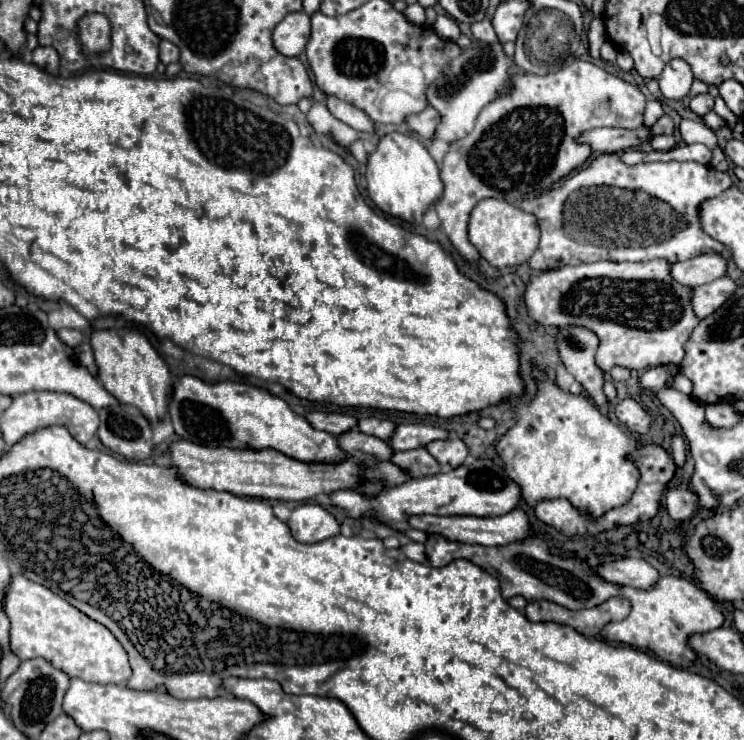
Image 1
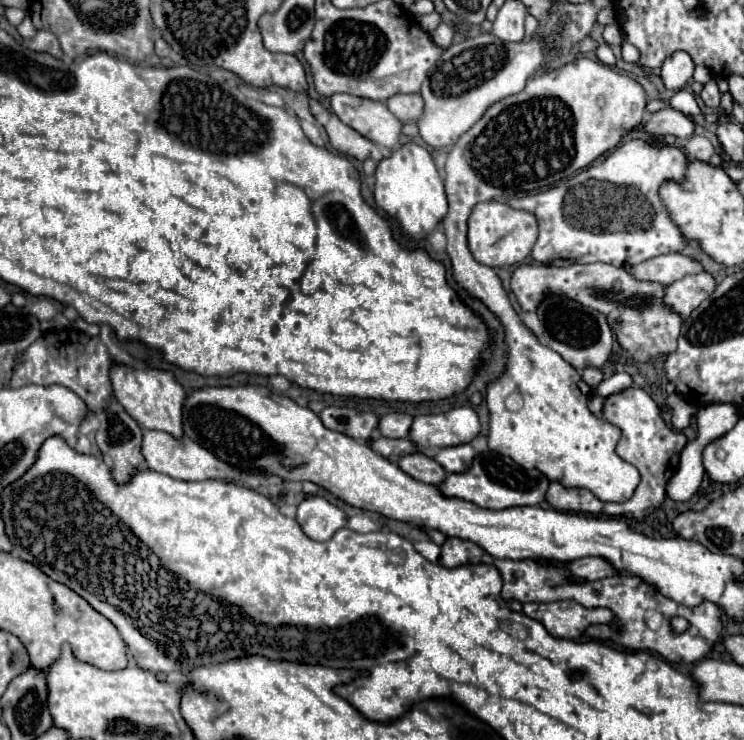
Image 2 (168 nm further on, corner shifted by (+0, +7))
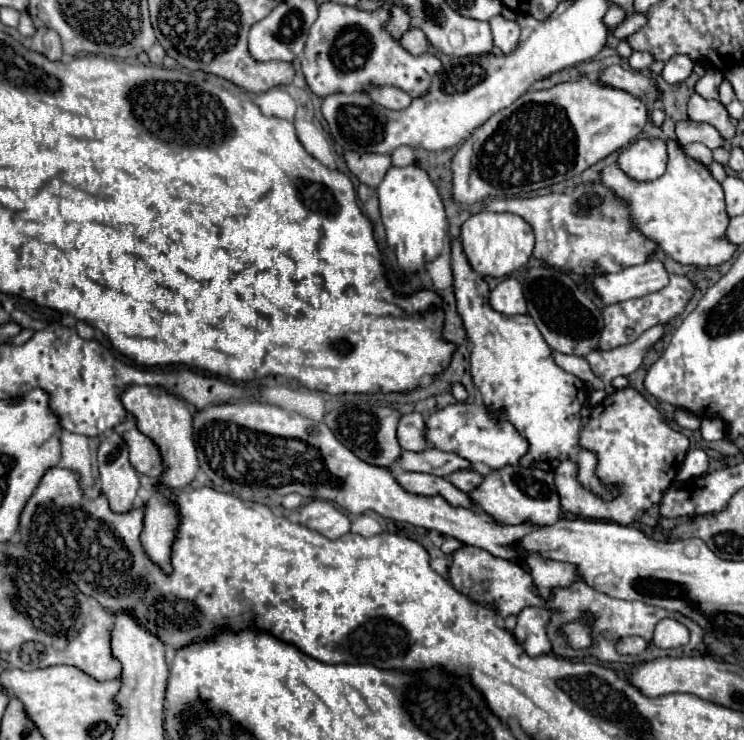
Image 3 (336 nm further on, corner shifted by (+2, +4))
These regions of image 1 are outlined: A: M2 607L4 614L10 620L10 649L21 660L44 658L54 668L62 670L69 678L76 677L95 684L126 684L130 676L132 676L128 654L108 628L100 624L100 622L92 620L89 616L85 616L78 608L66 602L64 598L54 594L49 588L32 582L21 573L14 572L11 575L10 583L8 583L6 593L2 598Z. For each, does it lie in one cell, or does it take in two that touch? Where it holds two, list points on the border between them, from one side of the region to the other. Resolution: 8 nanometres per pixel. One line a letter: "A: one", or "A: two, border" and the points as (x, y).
A: one

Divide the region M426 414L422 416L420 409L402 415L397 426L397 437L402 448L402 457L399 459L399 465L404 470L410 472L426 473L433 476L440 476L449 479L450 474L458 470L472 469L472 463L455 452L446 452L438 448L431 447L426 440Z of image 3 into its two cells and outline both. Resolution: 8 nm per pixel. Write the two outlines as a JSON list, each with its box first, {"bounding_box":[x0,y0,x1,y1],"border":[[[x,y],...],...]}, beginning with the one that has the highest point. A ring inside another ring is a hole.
[{"bounding_box":[397,409,430,453],"border":[[[420,409],[401,416],[397,426],[397,437],[402,451],[419,453],[425,452],[426,448],[430,447],[426,440],[426,424],[426,414],[422,416],[422,414],[420,414]]]},{"bounding_box":[398,447,472,479],"border":[[[435,447],[426,448],[425,452],[402,451],[398,463],[404,470],[426,473],[449,479],[450,474],[458,470],[472,469],[472,463],[455,452],[446,452]]]}]

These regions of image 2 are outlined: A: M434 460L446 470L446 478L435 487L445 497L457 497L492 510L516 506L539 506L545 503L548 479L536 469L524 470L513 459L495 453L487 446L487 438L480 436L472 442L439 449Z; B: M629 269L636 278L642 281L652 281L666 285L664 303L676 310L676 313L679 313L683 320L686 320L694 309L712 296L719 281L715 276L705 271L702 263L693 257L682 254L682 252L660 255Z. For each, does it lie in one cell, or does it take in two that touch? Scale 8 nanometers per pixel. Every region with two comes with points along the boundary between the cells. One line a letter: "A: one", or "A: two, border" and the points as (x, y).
A: two, border (472, 442), (471, 445), (474, 449), (472, 461), (460, 472), (447, 473)
B: two, border (704, 271), (687, 274), (666, 285)

